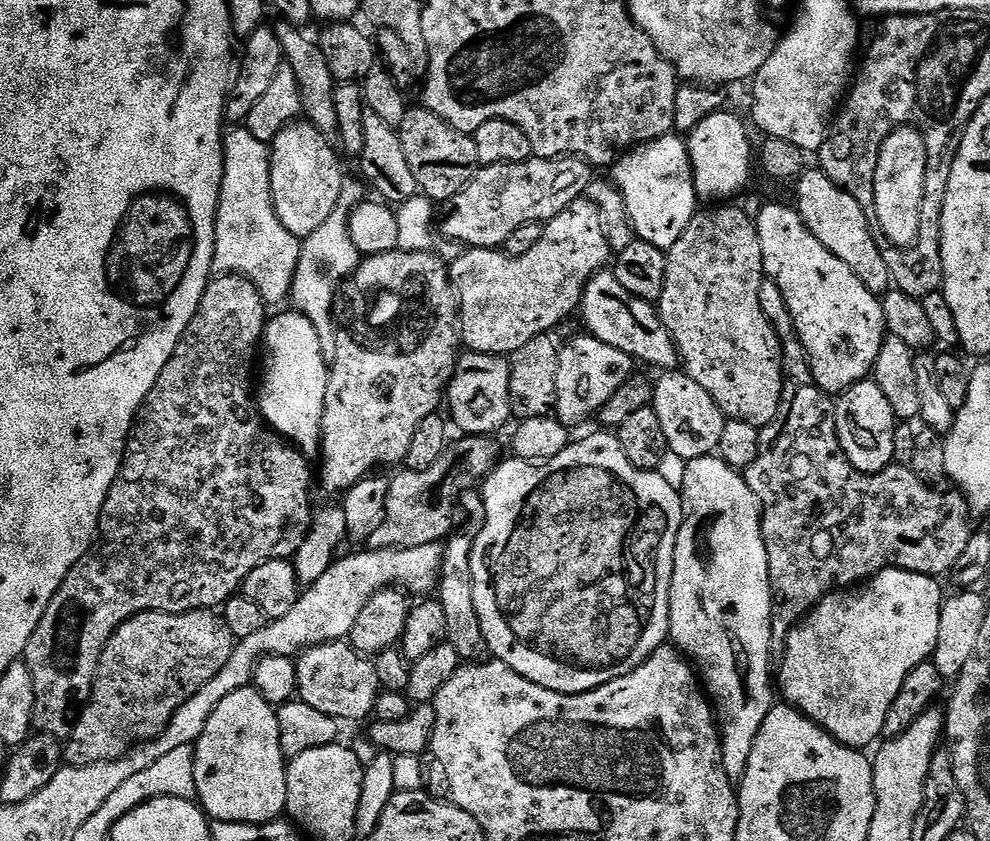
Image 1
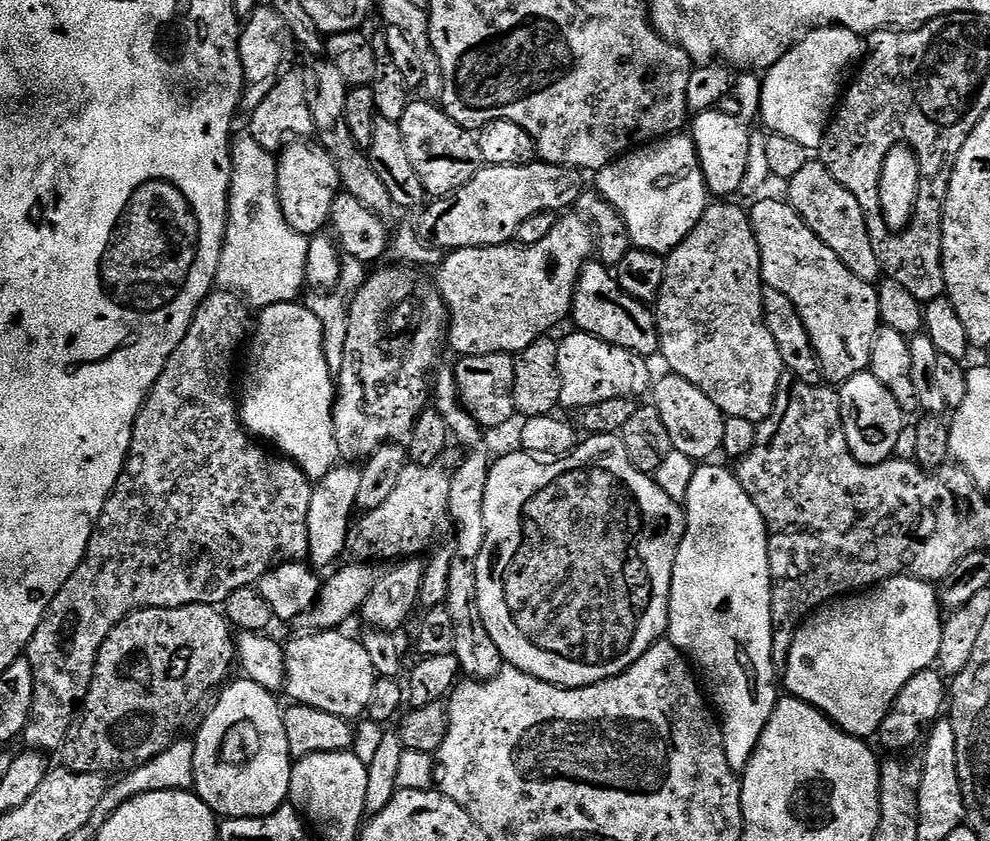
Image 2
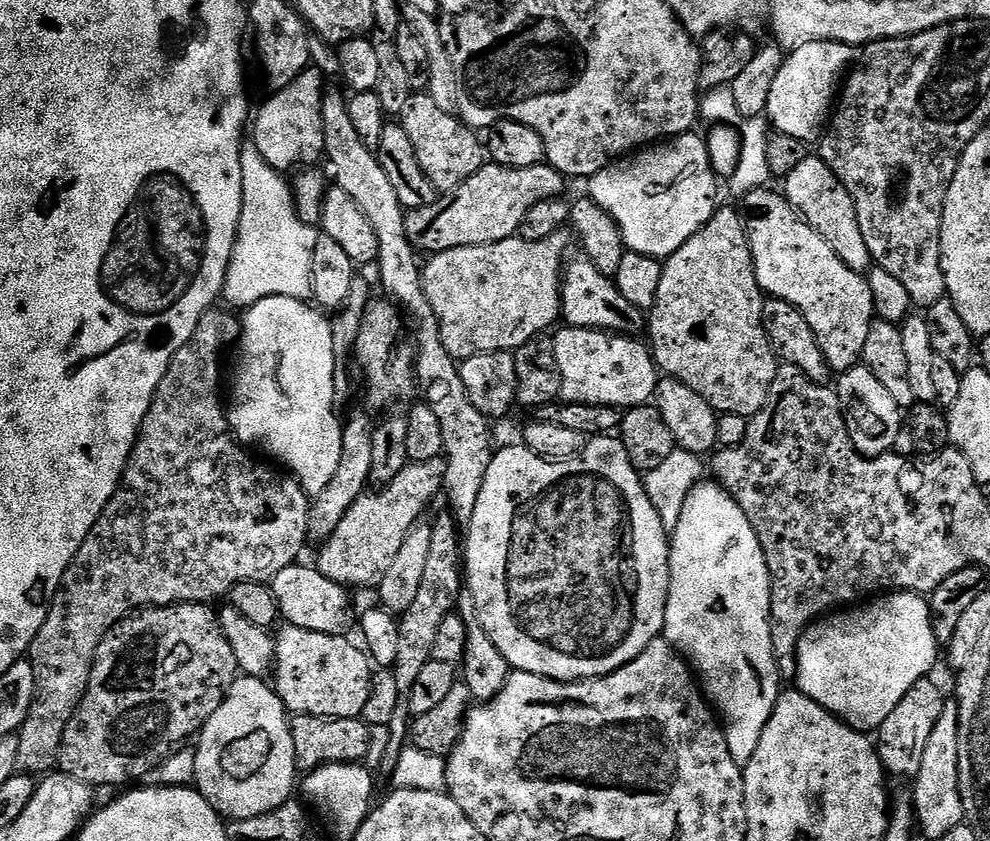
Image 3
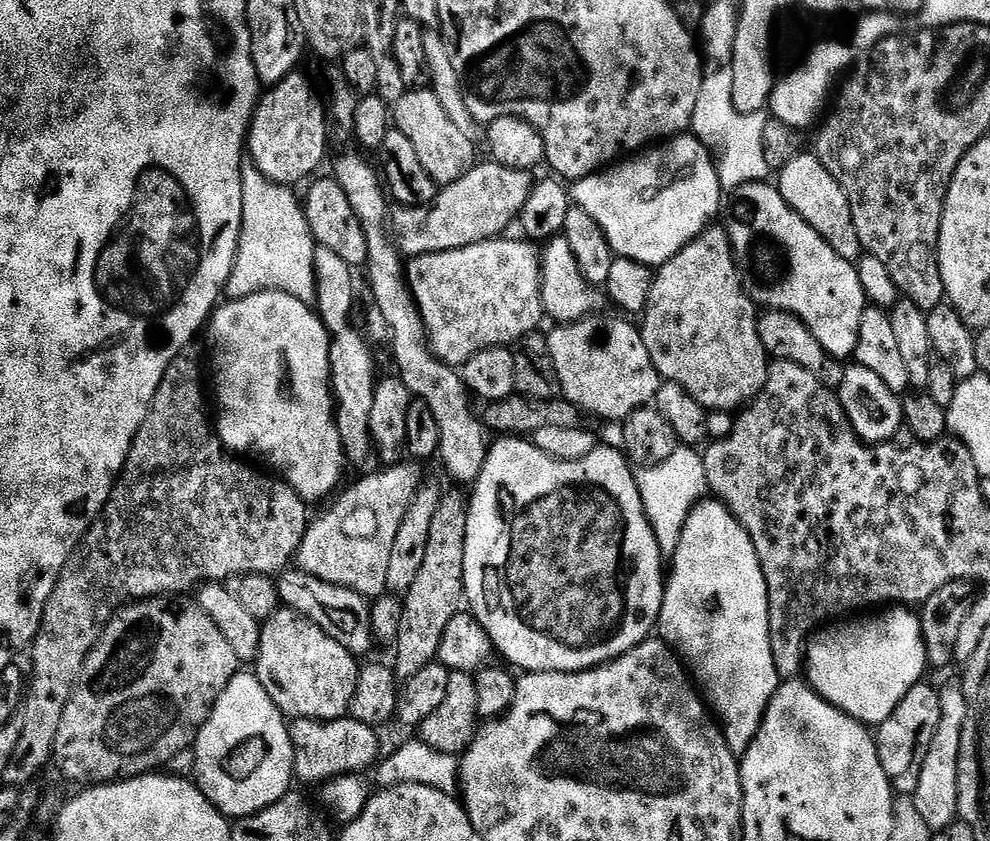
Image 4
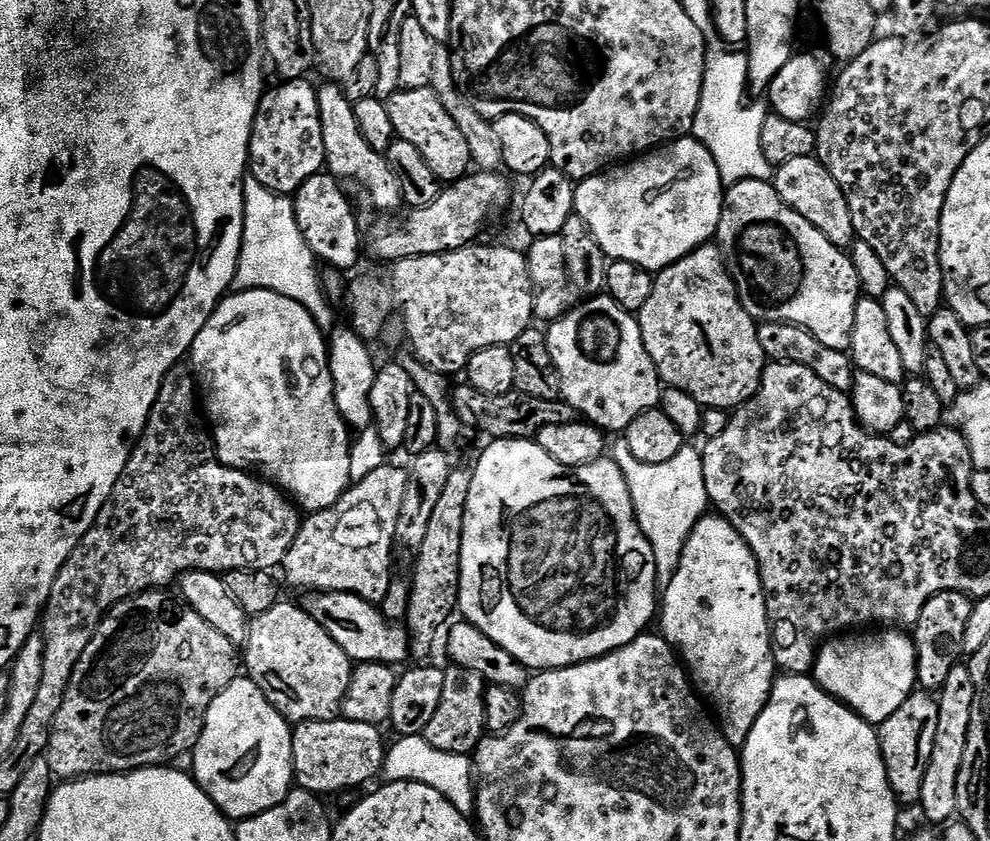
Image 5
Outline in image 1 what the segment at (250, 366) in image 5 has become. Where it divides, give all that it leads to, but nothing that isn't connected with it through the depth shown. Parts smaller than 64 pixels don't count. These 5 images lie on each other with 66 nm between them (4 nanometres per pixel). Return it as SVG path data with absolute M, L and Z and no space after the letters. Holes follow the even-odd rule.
M295 310L281 316L273 315L264 326L262 368L264 377L258 380L258 411L271 431L296 445L305 456L320 452L322 414L326 402L329 361L322 354L318 331L310 319Z

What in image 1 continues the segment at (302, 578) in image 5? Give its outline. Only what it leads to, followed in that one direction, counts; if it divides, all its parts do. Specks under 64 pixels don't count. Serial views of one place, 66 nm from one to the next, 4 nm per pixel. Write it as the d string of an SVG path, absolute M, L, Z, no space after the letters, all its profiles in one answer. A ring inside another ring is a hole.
M491 435L469 436L453 443L426 470L401 470L390 480L390 494L386 498L386 514L382 526L370 534L366 542L369 549L413 548L447 541L457 531L456 512L460 508L462 493L477 480L483 481L501 459L500 448Z

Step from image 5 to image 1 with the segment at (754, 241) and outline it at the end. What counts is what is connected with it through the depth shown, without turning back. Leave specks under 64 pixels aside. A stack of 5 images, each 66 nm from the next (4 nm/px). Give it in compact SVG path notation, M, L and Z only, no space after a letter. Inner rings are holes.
M765 203L764 208L754 217L756 229L760 235L762 246L762 262L764 274L782 290L782 298L786 298L786 306L792 315L796 327L796 335L802 343L812 364L812 382L817 388L829 394L847 392L848 389L869 379L873 375L876 360L884 345L886 329L884 327L884 305L881 297L876 296L864 283L814 234L804 225L804 220L795 207L784 204Z

